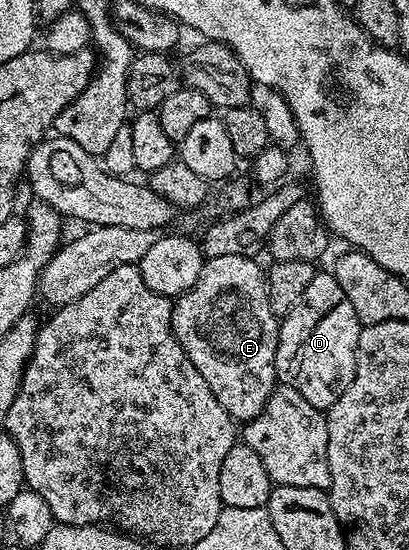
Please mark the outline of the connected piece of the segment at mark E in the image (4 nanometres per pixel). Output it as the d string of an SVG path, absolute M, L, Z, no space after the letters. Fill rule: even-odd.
M244 255L209 258L202 266L200 279L196 279L188 292L173 302L174 314L170 320L170 329L180 347L184 347L188 359L192 359L192 367L204 375L204 383L212 387L212 395L216 395L220 407L224 407L224 411L228 411L228 415L238 423L256 419L256 415L264 411L278 381L276 347L280 321L268 303L266 273L258 263L255 258Z

